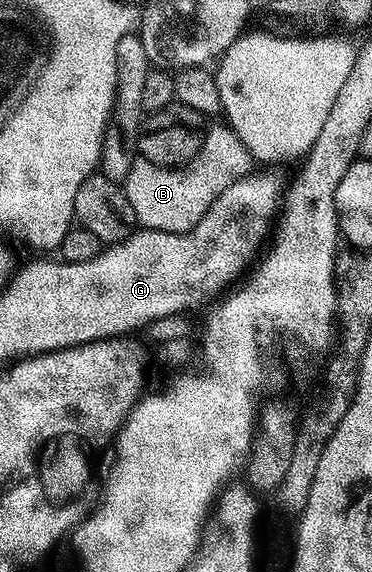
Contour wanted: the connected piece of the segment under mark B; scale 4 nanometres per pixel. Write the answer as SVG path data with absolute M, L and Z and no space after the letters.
M214 123L205 130L200 151L184 166L176 169L160 168L158 165L149 163L143 157L137 156L131 160L131 165L127 179L123 184L122 190L130 206L131 214L141 228L168 231L169 233L187 233L196 223L202 221L212 205L230 187L249 174L254 167L254 160L250 153L226 153L226 149L234 149L234 140L238 138L232 134L230 141L224 147L224 123Z

